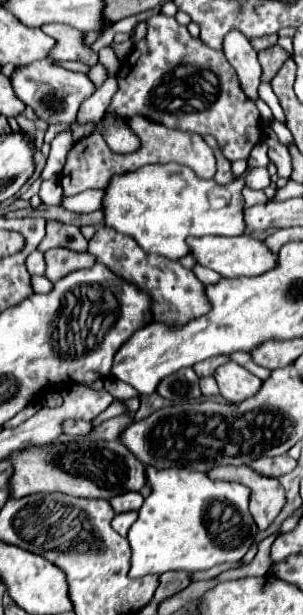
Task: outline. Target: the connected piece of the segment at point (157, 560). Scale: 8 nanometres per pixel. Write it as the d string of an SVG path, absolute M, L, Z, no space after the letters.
M146 467L148 483L152 485L150 497L144 499L142 509L138 511L136 523L128 531L128 543L132 551L130 559L130 577L144 577L144 575L162 575L166 571L200 571L210 569L220 563L236 563L240 561L254 537L258 527L248 511L250 491L240 483L226 483L226 481L212 481L206 473L188 471L188 469L154 469Z

